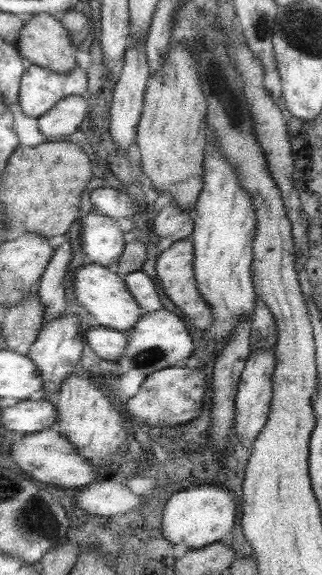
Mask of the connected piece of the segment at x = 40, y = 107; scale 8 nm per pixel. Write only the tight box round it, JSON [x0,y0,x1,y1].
[17,63,87,118]

